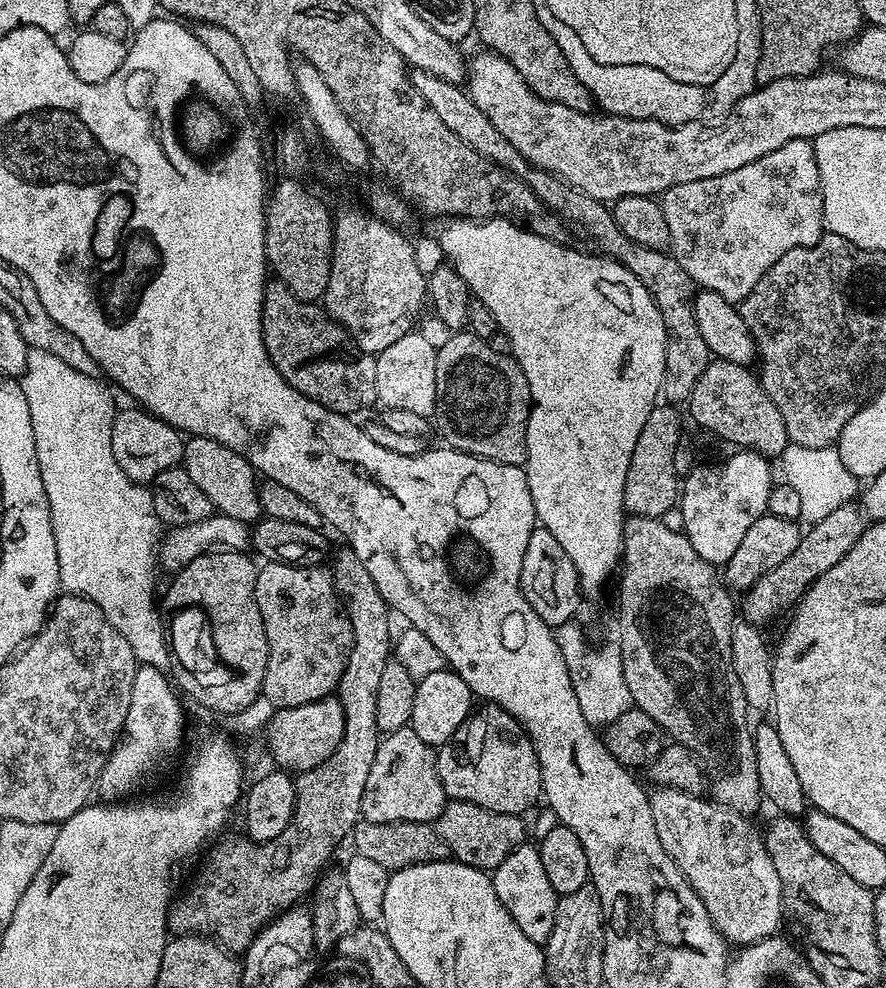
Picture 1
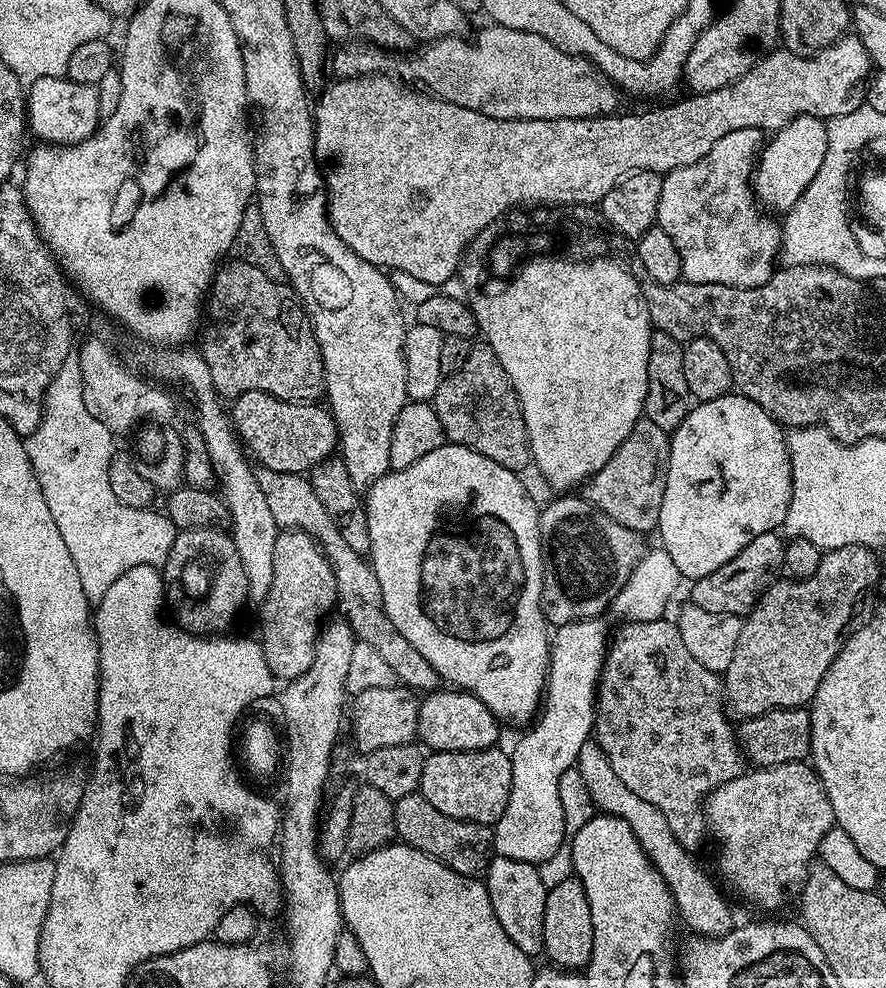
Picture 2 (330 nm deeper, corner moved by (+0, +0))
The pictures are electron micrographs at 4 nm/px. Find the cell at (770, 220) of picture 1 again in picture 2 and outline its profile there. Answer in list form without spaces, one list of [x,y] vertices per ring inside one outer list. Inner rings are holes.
[[[759,128],[730,130],[726,138],[718,138],[718,142],[714,142],[710,154],[664,176],[656,223],[670,234],[670,242],[674,242],[678,258],[682,258],[682,276],[687,283],[749,288],[762,286],[762,282],[777,271],[782,228],[777,221],[776,224],[772,221],[775,219],[771,215],[762,211],[752,186],[754,169],[765,140],[765,133]]]

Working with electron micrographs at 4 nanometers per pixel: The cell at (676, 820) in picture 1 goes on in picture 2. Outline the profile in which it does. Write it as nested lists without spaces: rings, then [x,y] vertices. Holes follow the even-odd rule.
[[[795,760],[782,766],[773,768],[756,768],[745,771],[743,774],[734,777],[732,780],[725,780],[709,794],[704,801],[704,814],[707,827],[716,835],[716,840],[720,843],[720,872],[724,875],[724,880],[740,896],[745,896],[752,904],[761,904],[764,908],[776,908],[779,904],[784,904],[787,900],[795,901],[804,888],[804,880],[808,876],[808,865],[817,859],[820,851],[820,840],[834,827],[832,818],[832,807],[830,798],[826,798],[826,790],[822,782],[816,776],[816,769],[811,763]]]

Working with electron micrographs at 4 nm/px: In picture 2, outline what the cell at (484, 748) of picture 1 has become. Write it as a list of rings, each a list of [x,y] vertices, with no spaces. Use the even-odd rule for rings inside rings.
[[[500,746],[477,752],[429,751],[424,757],[418,791],[434,810],[442,810],[442,814],[450,814],[450,818],[492,826],[502,818],[510,798],[511,758]]]

